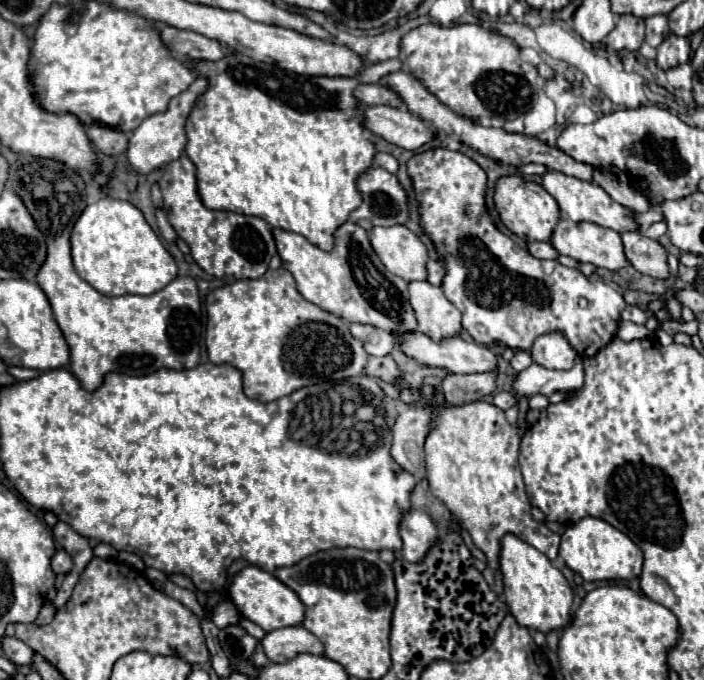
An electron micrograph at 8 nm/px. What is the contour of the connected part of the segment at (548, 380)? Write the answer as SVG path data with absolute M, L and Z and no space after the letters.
M577 357L575 365L569 371L549 371L533 363L525 371L517 373L513 381L513 389L523 397L531 397L537 393L543 393L549 397L555 391L561 391L561 393L577 391L583 387L583 383L585 383L583 361L581 357Z

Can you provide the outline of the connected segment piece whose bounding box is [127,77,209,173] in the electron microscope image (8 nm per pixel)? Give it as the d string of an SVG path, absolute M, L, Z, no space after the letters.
M197 77L191 87L187 91L183 91L181 95L173 97L167 111L163 113L157 113L157 115L151 115L147 117L129 137L129 147L127 147L127 159L129 163L135 167L135 171L139 173L151 173L153 169L165 165L165 163L171 163L173 159L177 159L185 145L187 145L187 131L185 131L185 123L187 123L187 117L197 101L199 95L203 95L209 87L209 79L205 77Z

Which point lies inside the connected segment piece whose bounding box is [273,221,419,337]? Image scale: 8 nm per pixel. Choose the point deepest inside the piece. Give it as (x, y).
(351, 282)

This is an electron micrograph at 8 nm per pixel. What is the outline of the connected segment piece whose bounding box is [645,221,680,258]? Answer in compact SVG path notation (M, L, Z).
M665 221L657 222L645 231L645 235L660 242L665 248L669 248L669 252L679 258L680 250L671 243L670 238L667 235L667 230L667 224Z

